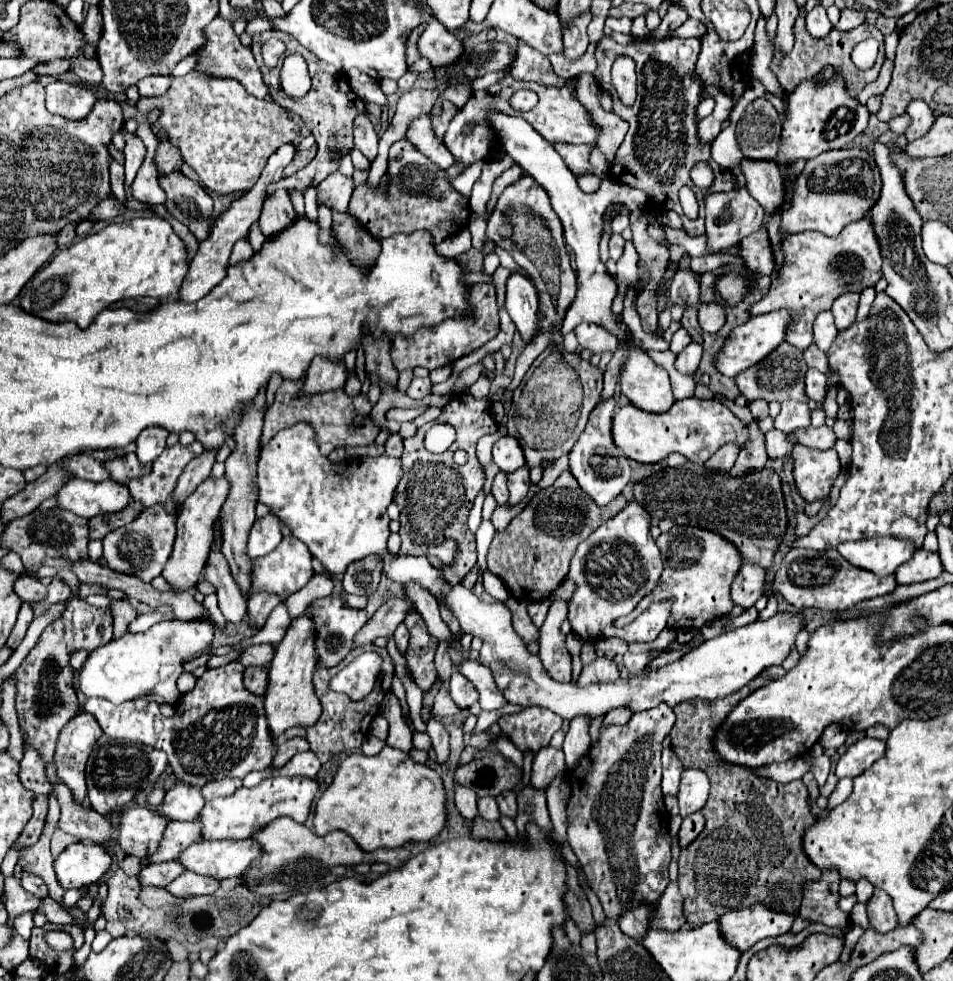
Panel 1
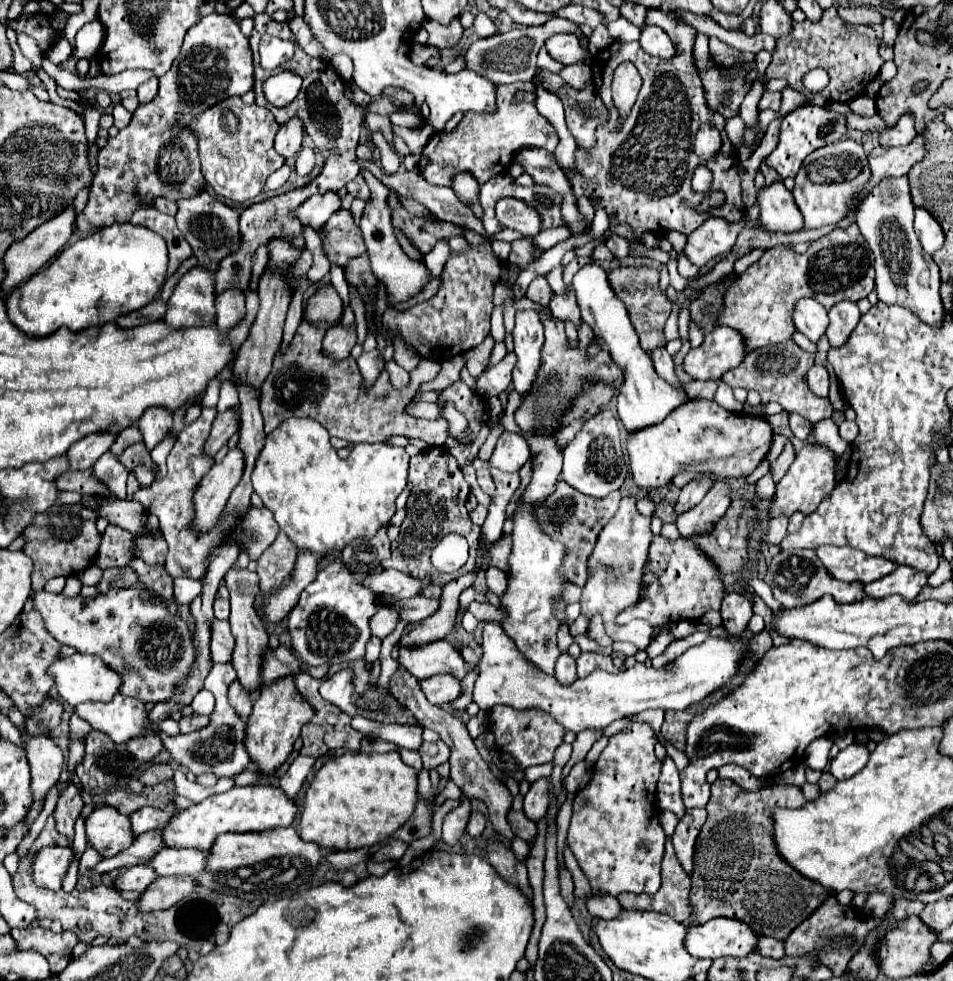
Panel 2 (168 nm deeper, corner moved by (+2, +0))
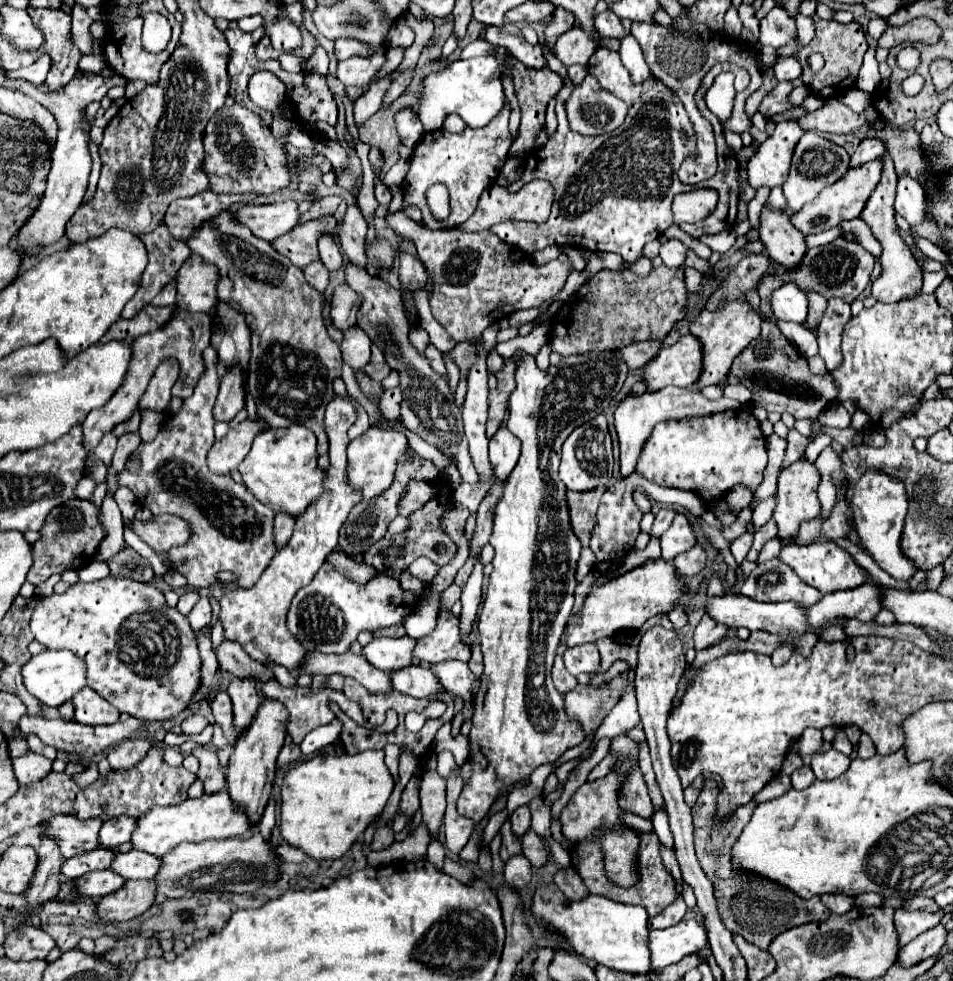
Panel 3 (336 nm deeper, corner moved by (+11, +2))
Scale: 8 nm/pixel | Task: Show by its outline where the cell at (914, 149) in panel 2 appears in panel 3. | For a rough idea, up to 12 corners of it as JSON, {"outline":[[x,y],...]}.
{"outline":[[880,160],[848,170],[790,216],[804,236],[858,218]]}

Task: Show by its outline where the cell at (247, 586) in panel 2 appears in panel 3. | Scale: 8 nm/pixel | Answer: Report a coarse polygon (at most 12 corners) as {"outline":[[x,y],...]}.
{"outline":[[234,678],[228,696],[234,730],[240,736],[262,704],[256,682]]}

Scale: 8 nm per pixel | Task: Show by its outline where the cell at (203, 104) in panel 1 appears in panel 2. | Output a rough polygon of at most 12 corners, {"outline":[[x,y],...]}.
{"outline":[[239,96],[189,128],[217,196],[247,202],[285,164],[267,108]]}

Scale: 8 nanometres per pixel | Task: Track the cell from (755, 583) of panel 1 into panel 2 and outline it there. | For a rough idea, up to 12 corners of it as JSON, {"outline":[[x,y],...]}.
{"outline":[[731,592],[721,604],[723,626],[741,634],[753,616],[745,594]]}

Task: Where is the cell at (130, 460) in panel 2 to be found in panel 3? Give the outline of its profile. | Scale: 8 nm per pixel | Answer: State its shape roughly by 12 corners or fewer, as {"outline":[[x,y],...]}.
{"outline":[[124,434],[108,468],[108,491],[119,488],[118,474],[140,446],[140,434]]}

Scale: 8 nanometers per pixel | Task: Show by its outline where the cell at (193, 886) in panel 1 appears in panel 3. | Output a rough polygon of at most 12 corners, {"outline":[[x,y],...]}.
{"outline":[[126,880],[96,902],[102,922],[144,914],[156,898],[152,880]]}

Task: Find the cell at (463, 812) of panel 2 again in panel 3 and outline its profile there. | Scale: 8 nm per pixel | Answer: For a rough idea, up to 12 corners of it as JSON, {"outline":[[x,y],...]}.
{"outline":[[442,842],[428,846],[426,860],[442,872],[446,848]]}

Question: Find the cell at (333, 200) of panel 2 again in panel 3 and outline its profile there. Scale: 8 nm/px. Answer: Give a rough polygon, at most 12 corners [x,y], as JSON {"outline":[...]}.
{"outline":[[294,200],[232,212],[256,238],[290,232],[300,216]]}

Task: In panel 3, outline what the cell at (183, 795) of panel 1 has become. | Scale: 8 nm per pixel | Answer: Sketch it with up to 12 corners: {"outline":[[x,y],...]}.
{"outline":[[128,816],[104,822],[100,846],[116,850],[130,840],[136,820]]}

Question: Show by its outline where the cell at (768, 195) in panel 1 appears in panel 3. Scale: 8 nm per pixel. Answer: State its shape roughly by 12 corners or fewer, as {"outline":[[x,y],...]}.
{"outline":[[762,210],[772,262],[796,268],[808,250],[784,210]]}

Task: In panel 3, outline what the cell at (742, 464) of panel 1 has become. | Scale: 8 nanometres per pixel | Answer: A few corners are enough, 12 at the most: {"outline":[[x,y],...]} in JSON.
{"outline":[[676,516],[660,536],[662,560],[696,544],[686,516]]}

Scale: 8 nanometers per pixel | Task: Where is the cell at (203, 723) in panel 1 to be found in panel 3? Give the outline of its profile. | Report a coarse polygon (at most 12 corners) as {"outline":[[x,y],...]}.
{"outline":[[84,686],[74,698],[82,724],[114,724],[118,710]]}

